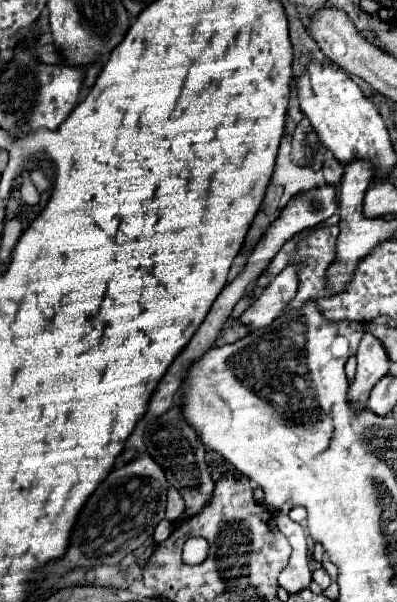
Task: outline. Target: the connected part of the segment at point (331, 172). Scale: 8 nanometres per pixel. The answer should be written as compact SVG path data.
M328 157L328 159L324 161L322 173L324 173L326 183L330 183L330 185L334 185L334 187L338 187L338 185L340 185L342 171L344 171L344 167L342 167L342 165L338 165L338 161L334 161L334 157Z

